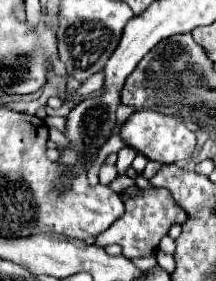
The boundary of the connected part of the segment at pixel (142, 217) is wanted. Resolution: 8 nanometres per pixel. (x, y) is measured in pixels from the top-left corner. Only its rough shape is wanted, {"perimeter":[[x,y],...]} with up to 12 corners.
{"perimeter":[[163,187],[125,193],[123,217],[97,235],[127,259],[153,255],[187,213]]}

